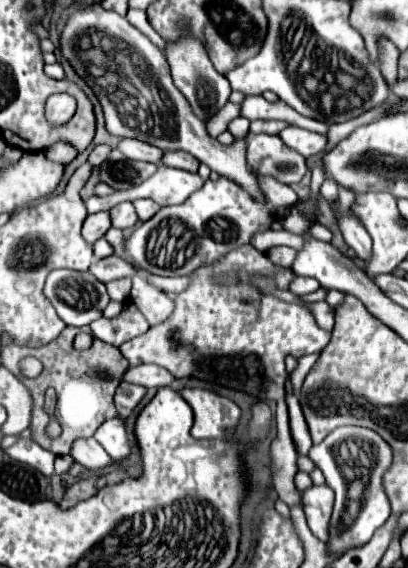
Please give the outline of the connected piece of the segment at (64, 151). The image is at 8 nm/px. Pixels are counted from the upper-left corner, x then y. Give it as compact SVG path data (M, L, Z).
M58 142L58 144L54 144L52 148L48 148L46 152L46 158L48 160L54 160L56 164L70 164L76 156L78 156L78 152L70 146L70 144L64 144L64 142Z

